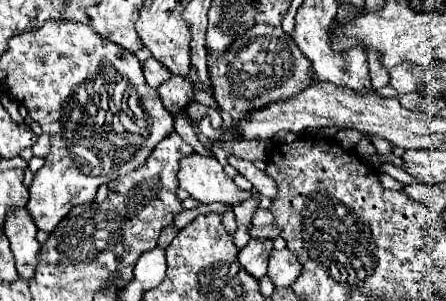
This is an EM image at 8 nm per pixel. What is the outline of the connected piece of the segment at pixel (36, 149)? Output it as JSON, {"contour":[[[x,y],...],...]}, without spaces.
{"contour":[[[46,134],[38,136],[38,142],[36,142],[36,146],[32,146],[32,152],[34,152],[34,156],[46,158],[46,154],[50,152],[50,140],[48,140]]]}

